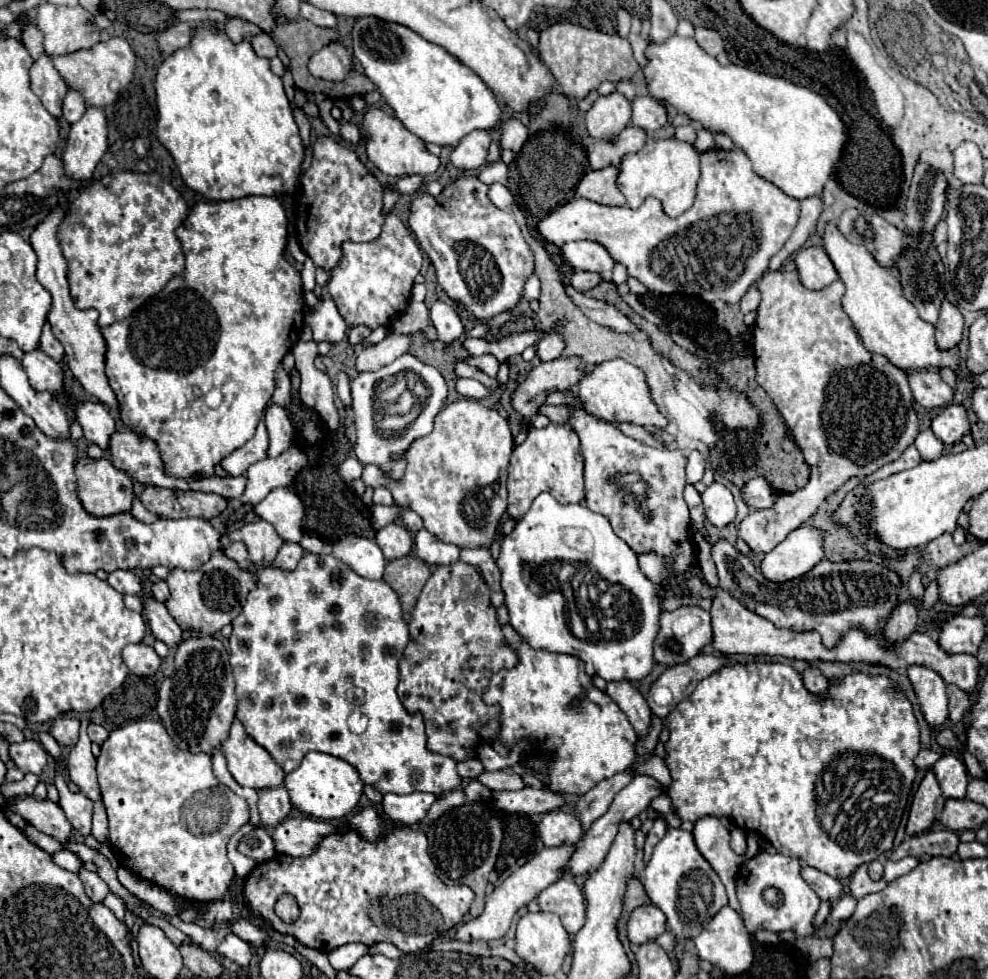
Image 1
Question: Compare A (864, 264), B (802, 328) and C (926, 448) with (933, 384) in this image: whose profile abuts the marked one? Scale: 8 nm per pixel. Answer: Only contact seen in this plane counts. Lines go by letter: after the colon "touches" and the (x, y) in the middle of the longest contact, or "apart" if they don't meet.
A: touches (922, 368)
B: touches (909, 386)
C: apart

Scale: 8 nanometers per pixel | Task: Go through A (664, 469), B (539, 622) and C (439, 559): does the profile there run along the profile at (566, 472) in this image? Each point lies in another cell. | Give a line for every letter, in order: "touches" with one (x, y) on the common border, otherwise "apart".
A: touches (583, 460)
B: touches (552, 497)
C: apart

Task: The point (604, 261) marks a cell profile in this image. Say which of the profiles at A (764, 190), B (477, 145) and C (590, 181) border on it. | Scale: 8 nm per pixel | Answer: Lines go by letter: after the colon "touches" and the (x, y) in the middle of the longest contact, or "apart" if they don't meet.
A: touches (593, 241)
B: apart
C: apart

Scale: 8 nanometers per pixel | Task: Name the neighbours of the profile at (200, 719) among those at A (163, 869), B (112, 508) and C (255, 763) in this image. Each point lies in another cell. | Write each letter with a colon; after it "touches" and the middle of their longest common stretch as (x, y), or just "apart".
A: touches (176, 742)
B: apart
C: touches (227, 733)

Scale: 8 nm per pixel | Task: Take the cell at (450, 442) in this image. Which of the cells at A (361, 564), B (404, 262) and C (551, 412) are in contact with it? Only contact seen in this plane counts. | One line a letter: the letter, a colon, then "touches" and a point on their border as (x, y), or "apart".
A: apart
B: apart
C: apart

